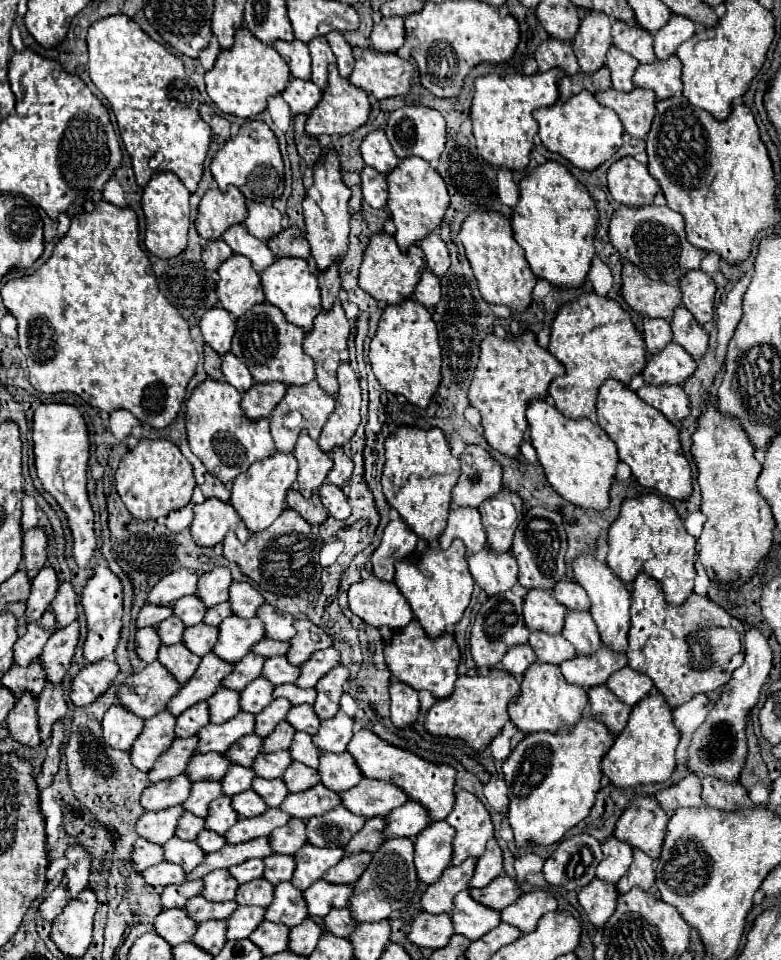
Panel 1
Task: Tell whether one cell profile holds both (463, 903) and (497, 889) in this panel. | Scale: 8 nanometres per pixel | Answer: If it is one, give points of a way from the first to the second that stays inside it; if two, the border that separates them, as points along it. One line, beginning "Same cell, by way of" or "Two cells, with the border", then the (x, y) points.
Two cells, with the border (470, 891), (470, 896), (472, 896), (472, 898), (474, 898), (476, 902), (484, 904), (484, 906), (489, 906), (490, 908), (495, 908), (501, 911)

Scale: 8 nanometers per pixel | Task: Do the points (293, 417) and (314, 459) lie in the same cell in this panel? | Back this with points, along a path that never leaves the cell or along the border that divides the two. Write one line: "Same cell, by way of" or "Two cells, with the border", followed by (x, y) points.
Two cells, with the border (293, 452), (296, 442), (298, 441), (300, 432), (303, 430), (309, 432), (309, 435), (312, 437), (312, 440), (318, 441)

